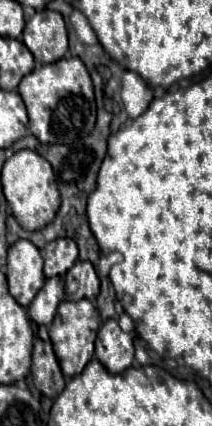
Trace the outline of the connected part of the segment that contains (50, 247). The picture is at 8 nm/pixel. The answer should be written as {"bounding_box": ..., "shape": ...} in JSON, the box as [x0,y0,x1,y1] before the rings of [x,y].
{"bounding_box":[45,239,79,277],"shape":[[[55,239],[45,247],[45,277],[63,277],[79,259],[73,239]]]}

